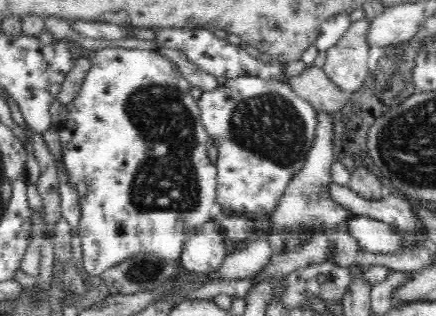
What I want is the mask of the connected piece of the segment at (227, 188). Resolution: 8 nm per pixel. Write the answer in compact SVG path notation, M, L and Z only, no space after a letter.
M258 76L227 79L215 90L204 92L197 104L200 108L200 119L219 150L214 165L218 173L216 202L232 214L248 216L273 212L277 199L284 194L295 174L302 170L307 155L310 154L311 146L317 137L318 111L310 102L297 96L287 82L265 80Z

